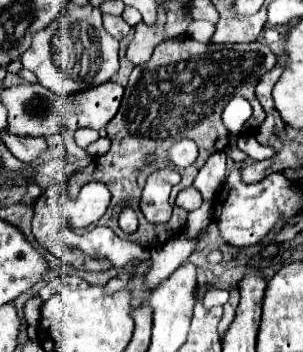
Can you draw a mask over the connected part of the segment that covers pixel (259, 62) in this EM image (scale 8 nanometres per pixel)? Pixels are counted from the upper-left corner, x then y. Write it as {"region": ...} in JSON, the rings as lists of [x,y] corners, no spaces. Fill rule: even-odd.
{"region":[[[190,36],[160,42],[154,48],[152,58],[144,66],[142,64],[136,66],[134,72],[130,74],[130,82],[126,86],[120,110],[112,118],[112,122],[108,122],[108,126],[106,126],[108,138],[112,142],[110,150],[104,156],[98,156],[94,166],[86,166],[82,172],[78,172],[70,180],[68,190],[72,190],[72,194],[76,198],[80,188],[88,182],[106,184],[112,194],[112,202],[110,202],[106,214],[98,220],[100,226],[108,226],[108,228],[116,230],[116,236],[120,236],[122,240],[132,240],[144,248],[152,248],[152,246],[166,242],[170,236],[180,232],[182,222],[186,222],[186,212],[176,208],[174,216],[166,224],[148,222],[142,216],[142,212],[138,210],[138,202],[140,202],[140,194],[146,184],[146,178],[156,168],[170,166],[170,162],[164,162],[164,154],[174,142],[178,142],[182,138],[190,138],[198,144],[200,154],[198,154],[198,160],[190,168],[182,170],[182,176],[188,176],[192,180],[192,176],[198,174],[198,170],[204,166],[208,156],[212,156],[216,150],[228,146],[230,132],[226,130],[226,126],[222,122],[222,110],[236,96],[242,96],[252,104],[252,110],[254,110],[252,118],[244,124],[242,132],[248,136],[254,134],[256,128],[266,118],[264,108],[256,100],[254,88],[256,88],[256,82],[260,80],[260,76],[264,76],[264,72],[272,70],[272,66],[276,66],[276,56],[270,52],[268,46],[264,46],[260,42],[200,44]],[[150,152],[156,156],[154,162],[144,160]],[[124,206],[132,206],[138,214],[140,226],[134,234],[124,234],[118,228],[118,214]]]}

